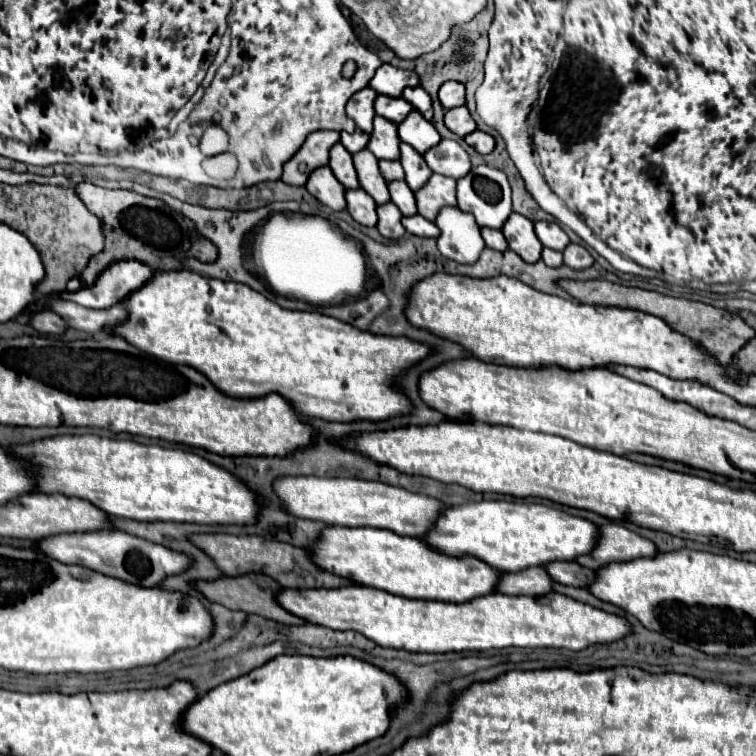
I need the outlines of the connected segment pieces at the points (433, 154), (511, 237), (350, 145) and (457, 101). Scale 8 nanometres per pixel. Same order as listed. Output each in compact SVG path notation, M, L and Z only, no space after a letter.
M441 139L441 143L431 147L425 153L425 161L435 173L453 179L461 179L465 177L467 171L471 171L471 161L467 151L457 141L451 139Z
M511 213L501 231L509 243L509 249L515 251L523 261L537 263L541 259L543 245L535 235L533 221L529 221L527 217L521 217L517 213Z
M355 129L355 133L341 133L341 143L345 145L345 149L349 153L357 153L357 151L361 151L361 149L367 147L369 135L363 133L361 129Z
M447 81L439 89L439 101L445 109L453 109L457 105L465 105L465 85L457 81Z

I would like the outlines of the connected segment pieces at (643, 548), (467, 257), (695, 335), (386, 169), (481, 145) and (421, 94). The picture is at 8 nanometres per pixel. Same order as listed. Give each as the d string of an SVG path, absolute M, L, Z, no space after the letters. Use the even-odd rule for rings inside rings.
M605 523L605 525L599 525L597 547L593 547L593 551L589 553L593 563L581 563L581 565L589 569L597 569L613 561L653 557L655 553L657 553L657 547L653 547L649 539L641 539L641 535L629 531L623 525Z
M443 207L435 219L441 235L437 237L437 249L443 257L457 263L475 263L485 249L475 219L463 213L459 207Z
M595 279L595 281L561 281L561 287L565 291L569 291L569 295L573 295L575 299L579 299L581 303L587 305L603 305L603 307L619 307L619 309L635 309L635 311L643 311L655 317L661 317L669 327L673 327L675 331L699 341L703 347L707 347L707 351L723 365L729 365L733 355L747 345L747 341L751 341L755 337L755 331L737 315L737 323L733 321L733 317L717 307L705 305L705 303L697 303L697 301L687 301L687 299L675 299L675 297L667 297L655 291L643 291L637 287L623 287L623 285L615 285L603 279Z
M379 161L379 167L387 183L395 179L403 179L403 167L399 161Z
M479 129L473 131L473 133L469 133L465 137L465 141L467 141L467 145L471 145L481 155L487 155L487 153L491 153L495 149L495 139L489 133L483 133Z
M421 87L415 89L405 89L403 97L417 109L421 111L421 115L425 115L425 119L433 117L433 107L431 107L431 97L427 95L427 91L423 91Z

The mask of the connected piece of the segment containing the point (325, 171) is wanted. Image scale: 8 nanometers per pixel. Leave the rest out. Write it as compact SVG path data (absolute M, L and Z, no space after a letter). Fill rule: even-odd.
M327 165L317 167L309 175L309 181L307 181L305 187L315 199L325 203L333 211L341 211L341 209L347 207L347 203L345 203L345 187L341 187L341 183L337 183L337 177L333 175L333 171Z

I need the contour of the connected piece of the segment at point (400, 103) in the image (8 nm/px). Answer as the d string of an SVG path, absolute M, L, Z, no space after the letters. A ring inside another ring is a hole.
M377 95L377 99L375 99L375 113L393 123L401 123L411 111L413 111L413 107L403 97L395 99L395 97L387 97L387 95Z

